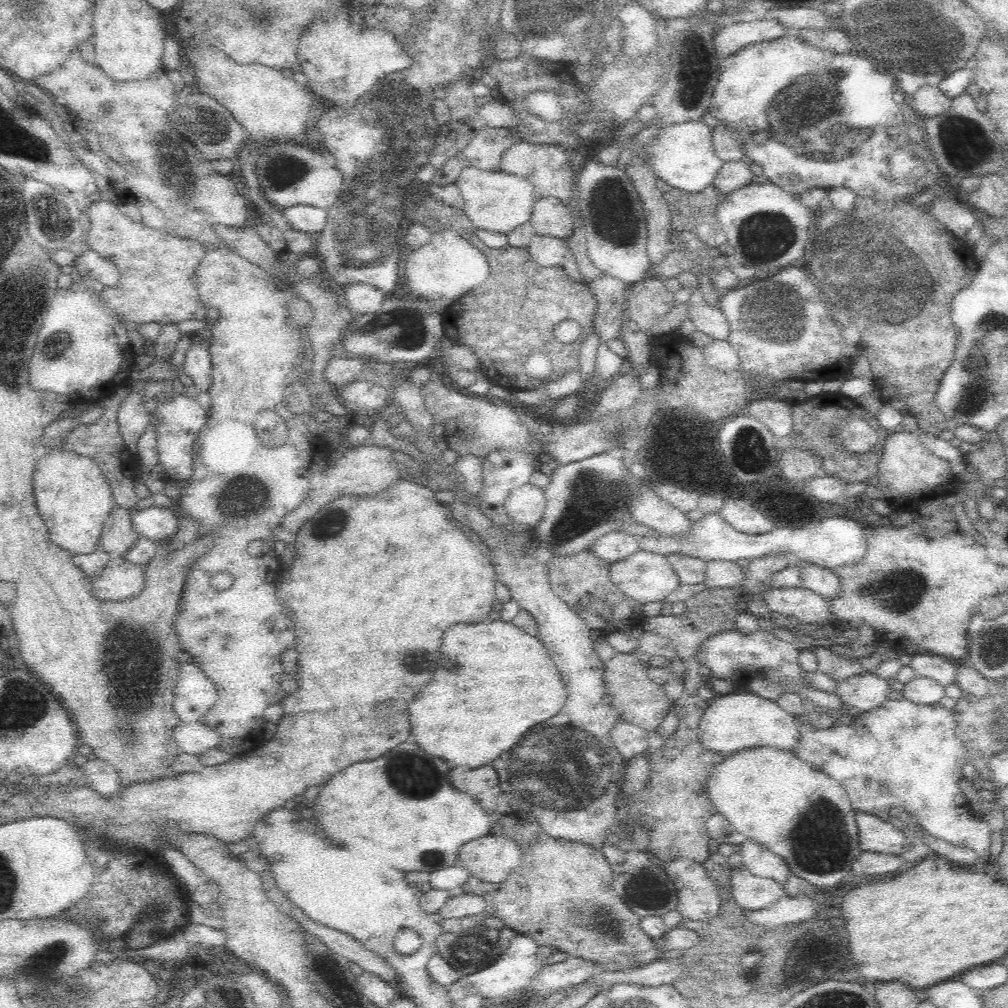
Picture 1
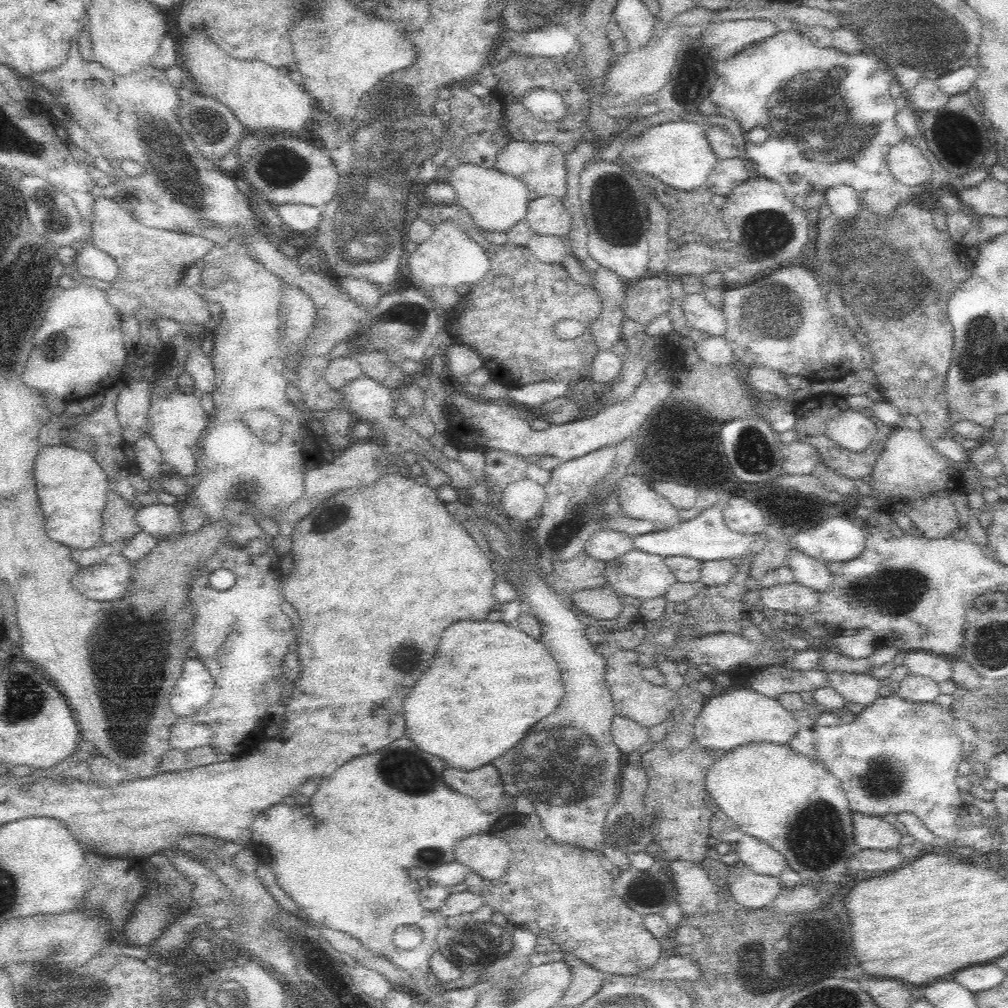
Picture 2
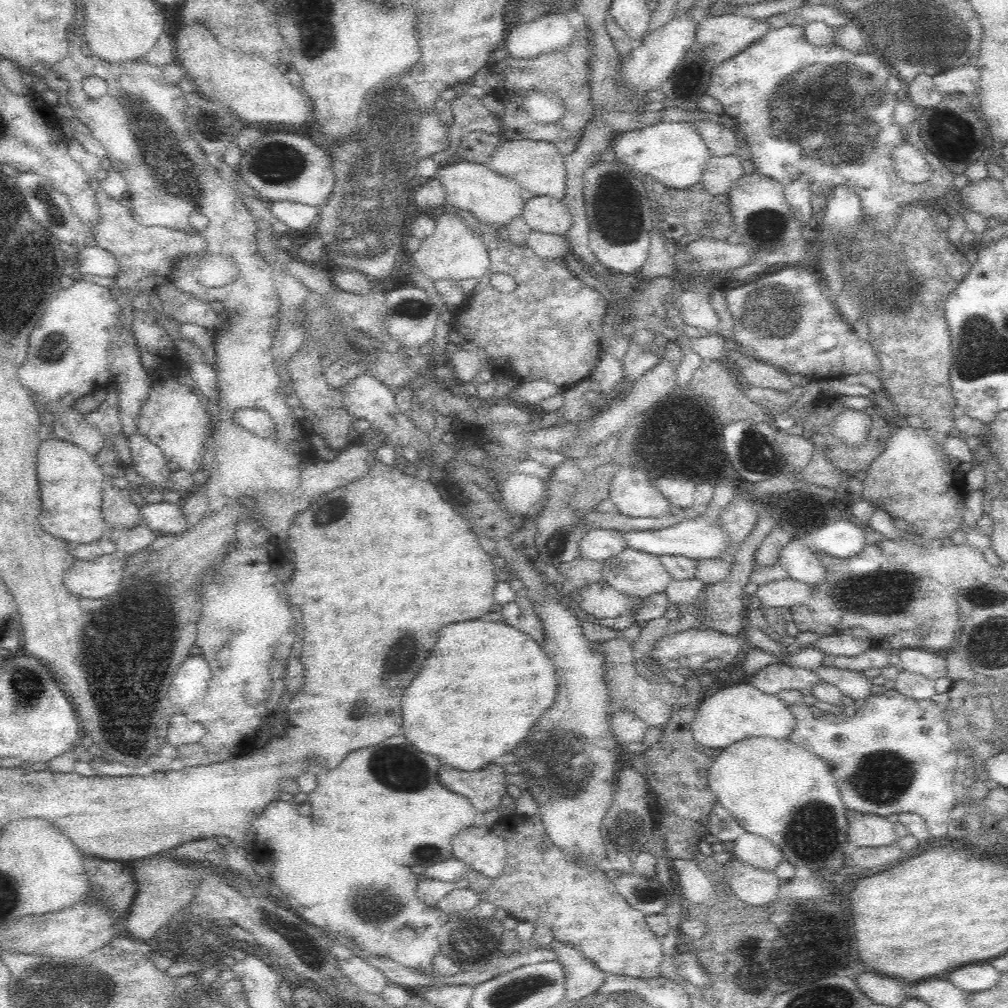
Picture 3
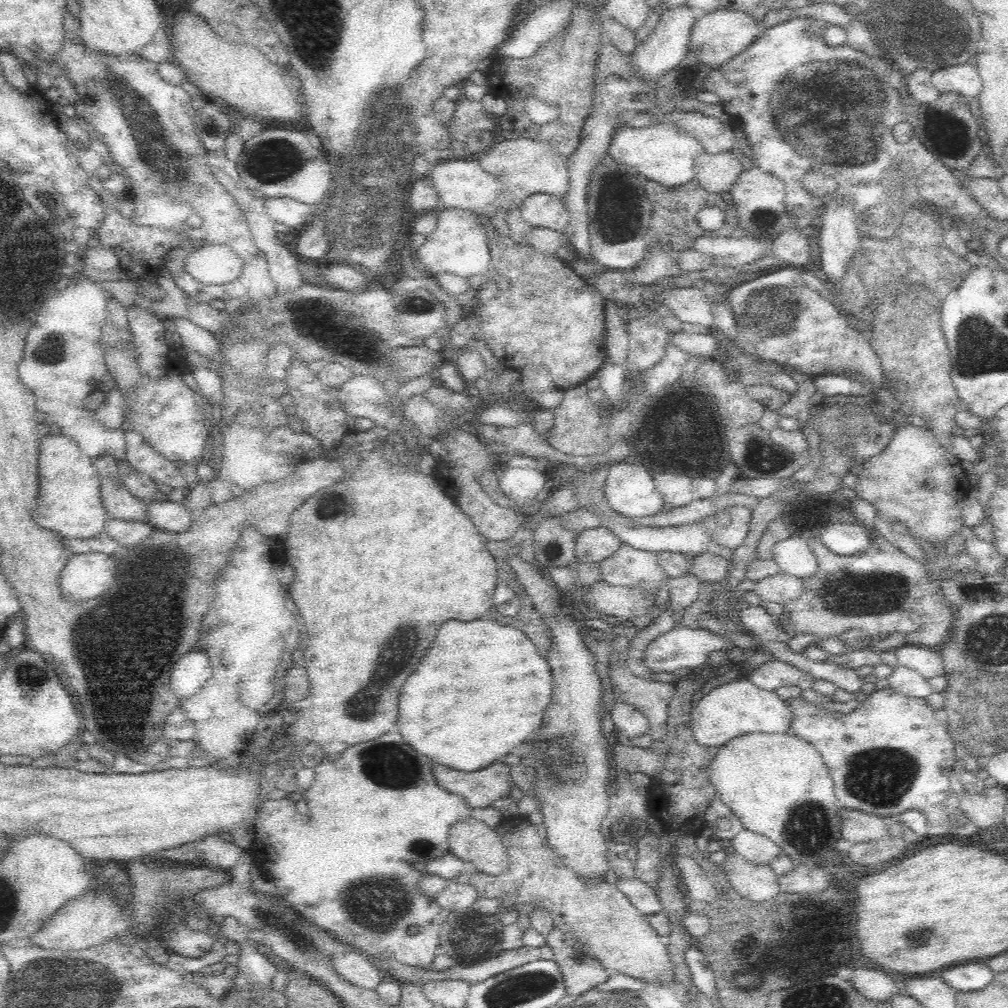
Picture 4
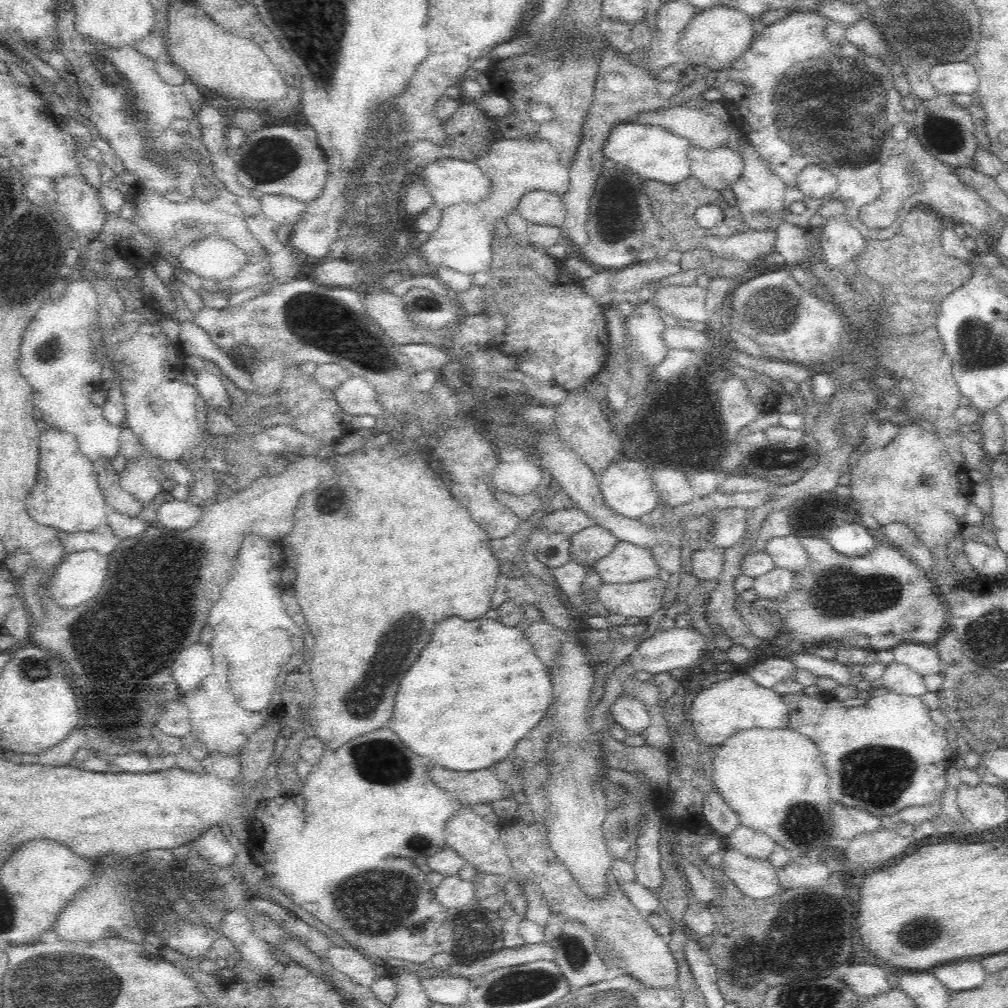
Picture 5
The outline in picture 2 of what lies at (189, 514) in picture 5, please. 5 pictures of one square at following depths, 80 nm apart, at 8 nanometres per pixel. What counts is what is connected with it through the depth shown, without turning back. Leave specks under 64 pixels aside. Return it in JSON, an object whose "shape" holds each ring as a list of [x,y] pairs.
{"shape":[[[150,504],[136,511],[136,523],[140,530],[156,538],[170,538],[179,535],[182,519],[179,510],[168,504]]]}

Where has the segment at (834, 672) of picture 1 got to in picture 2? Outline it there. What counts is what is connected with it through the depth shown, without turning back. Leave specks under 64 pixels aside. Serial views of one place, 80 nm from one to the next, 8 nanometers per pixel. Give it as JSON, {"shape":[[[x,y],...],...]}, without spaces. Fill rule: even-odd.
{"shape":[[[883,647],[876,649],[875,657],[866,657],[855,659],[844,654],[840,654],[836,650],[820,651],[820,662],[818,668],[824,671],[826,674],[831,672],[849,672],[849,673],[866,673],[870,674],[875,663],[880,663],[881,661],[893,662],[894,656],[898,654],[900,650],[898,648]],[[884,652],[890,652],[890,658],[882,656]]]}

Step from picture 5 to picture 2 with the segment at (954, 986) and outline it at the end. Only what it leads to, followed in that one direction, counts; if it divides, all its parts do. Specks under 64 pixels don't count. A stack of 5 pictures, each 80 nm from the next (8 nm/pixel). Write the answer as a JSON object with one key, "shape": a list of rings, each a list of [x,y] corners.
{"shape":[[[980,963],[968,968],[962,968],[951,977],[970,992],[977,993],[998,986],[1004,980],[1004,974],[1006,972],[1002,968],[998,968],[996,964]]]}

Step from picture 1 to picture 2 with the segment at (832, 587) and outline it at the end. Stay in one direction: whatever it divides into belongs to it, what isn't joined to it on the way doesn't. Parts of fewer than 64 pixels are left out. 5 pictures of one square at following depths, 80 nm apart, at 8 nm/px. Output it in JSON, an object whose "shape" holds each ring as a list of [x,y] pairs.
{"shape":[[[796,547],[792,549],[785,564],[792,568],[796,582],[819,593],[827,591],[834,582],[834,575],[826,563],[804,554]]]}

